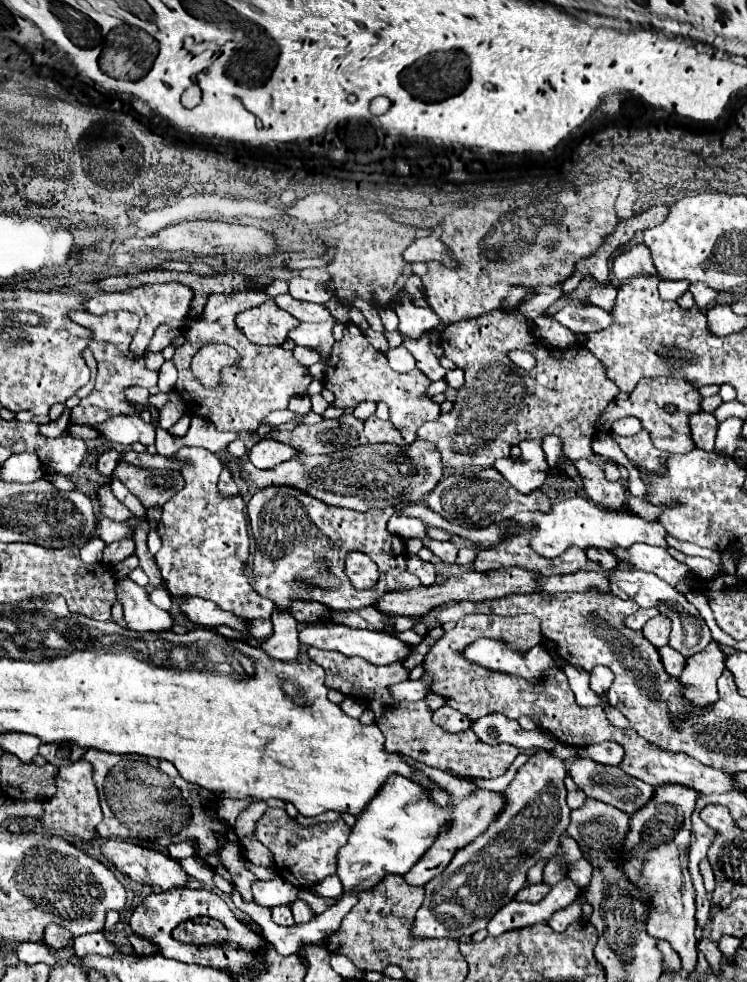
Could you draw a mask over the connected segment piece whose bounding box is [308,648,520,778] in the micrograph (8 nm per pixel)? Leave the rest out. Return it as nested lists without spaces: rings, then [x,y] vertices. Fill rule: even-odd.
[[[308,648],[308,656],[312,662],[320,664],[326,670],[328,688],[336,688],[336,690],[344,692],[346,696],[354,696],[358,700],[360,700],[360,696],[364,696],[364,700],[368,700],[368,708],[376,714],[376,724],[380,726],[380,730],[386,738],[386,742],[384,742],[386,752],[402,752],[432,768],[438,768],[444,772],[454,770],[456,774],[478,776],[478,778],[504,776],[508,772],[510,764],[520,754],[520,750],[510,744],[498,744],[498,746],[480,744],[476,734],[470,730],[452,734],[452,732],[438,728],[432,722],[432,710],[424,702],[394,700],[388,692],[388,686],[408,678],[408,672],[404,670],[402,664],[374,666],[360,658],[348,658],[348,656],[342,656],[340,652],[328,652],[328,650],[318,650],[318,648]]]

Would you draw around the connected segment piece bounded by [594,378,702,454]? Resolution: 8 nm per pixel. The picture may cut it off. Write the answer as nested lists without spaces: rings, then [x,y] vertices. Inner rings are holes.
[[[642,378],[634,392],[630,392],[628,400],[612,400],[606,410],[600,414],[598,422],[596,422],[596,430],[598,432],[608,432],[612,422],[624,418],[624,416],[636,416],[642,426],[650,432],[652,444],[658,450],[666,450],[670,454],[684,454],[690,452],[694,448],[692,436],[690,436],[690,426],[688,426],[688,416],[700,410],[700,400],[702,396],[698,394],[698,390],[688,384],[686,380],[680,378]],[[668,404],[676,404],[676,414],[668,414],[666,406]]]

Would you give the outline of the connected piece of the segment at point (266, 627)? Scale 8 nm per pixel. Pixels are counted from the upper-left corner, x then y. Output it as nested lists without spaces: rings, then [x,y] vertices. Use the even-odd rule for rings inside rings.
[[[250,620],[250,636],[256,640],[266,640],[272,636],[272,622],[270,620]]]

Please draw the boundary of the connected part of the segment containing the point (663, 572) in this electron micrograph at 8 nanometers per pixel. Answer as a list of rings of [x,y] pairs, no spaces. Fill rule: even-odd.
[[[634,544],[630,550],[614,550],[614,554],[622,560],[632,562],[634,568],[640,570],[648,570],[654,572],[656,576],[664,578],[668,584],[676,584],[680,578],[684,578],[686,574],[690,574],[690,570],[686,568],[686,564],[680,564],[678,560],[674,560],[666,548],[654,548],[654,546],[646,546],[646,544]]]

